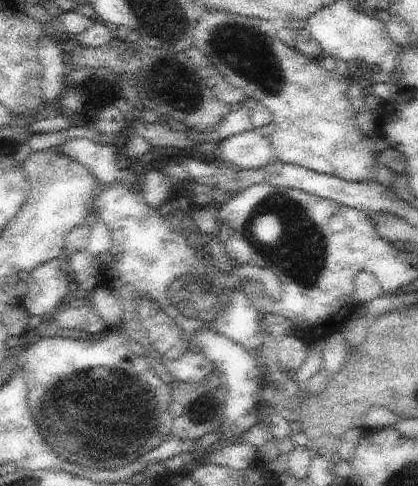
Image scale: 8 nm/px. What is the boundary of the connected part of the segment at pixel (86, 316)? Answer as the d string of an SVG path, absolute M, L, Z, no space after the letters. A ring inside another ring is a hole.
M92 303L76 308L65 306L55 315L55 321L58 321L60 328L79 329L91 334L101 333L107 329L105 321L101 319Z

